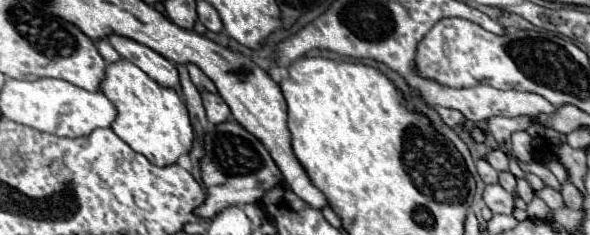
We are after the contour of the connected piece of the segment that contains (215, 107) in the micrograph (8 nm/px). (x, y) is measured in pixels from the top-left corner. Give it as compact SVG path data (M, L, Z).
M204 91L202 93L202 101L204 101L204 109L206 109L206 117L210 123L224 123L224 119L230 117L230 107L220 99L220 95L214 95L214 93L208 93Z

